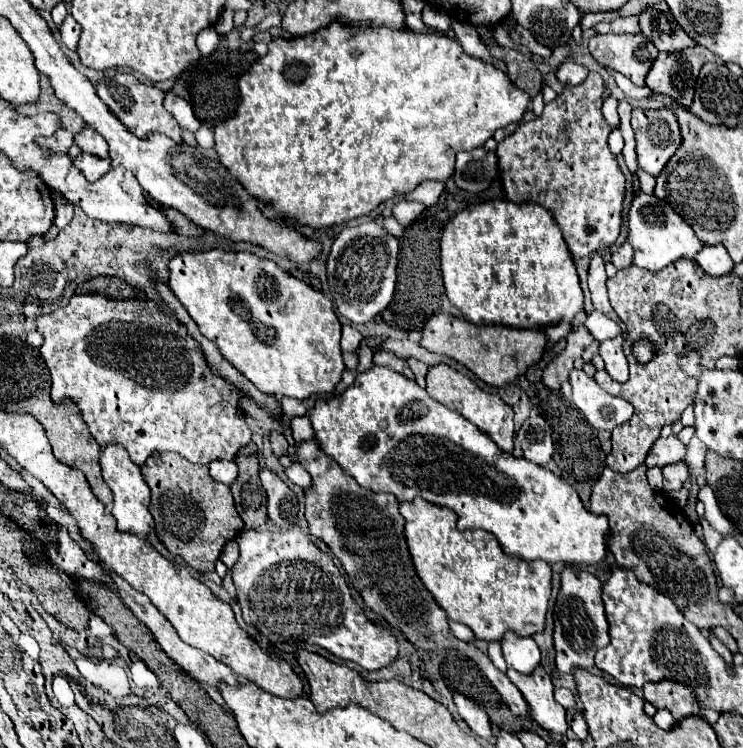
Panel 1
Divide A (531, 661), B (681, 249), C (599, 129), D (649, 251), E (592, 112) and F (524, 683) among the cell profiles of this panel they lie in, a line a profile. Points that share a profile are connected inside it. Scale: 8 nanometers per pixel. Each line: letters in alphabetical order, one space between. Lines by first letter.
A
B D
C E
F

